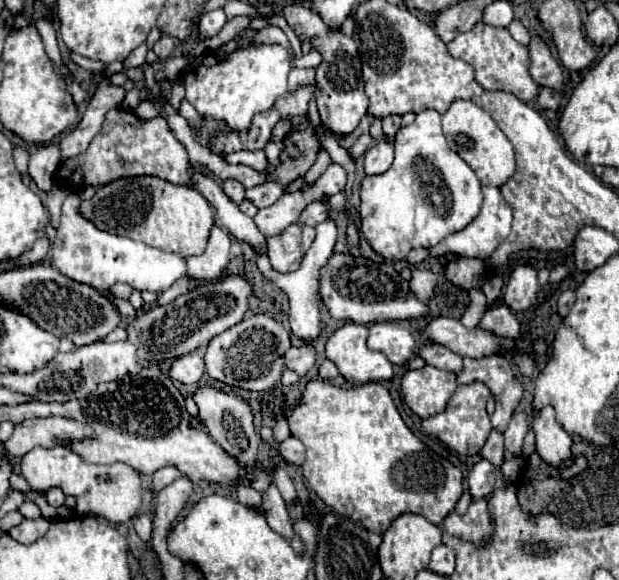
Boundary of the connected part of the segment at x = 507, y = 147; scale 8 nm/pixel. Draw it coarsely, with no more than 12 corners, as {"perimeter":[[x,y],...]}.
{"perimeter":[[469,100],[443,114],[443,134],[485,186],[515,172],[503,130]]}

